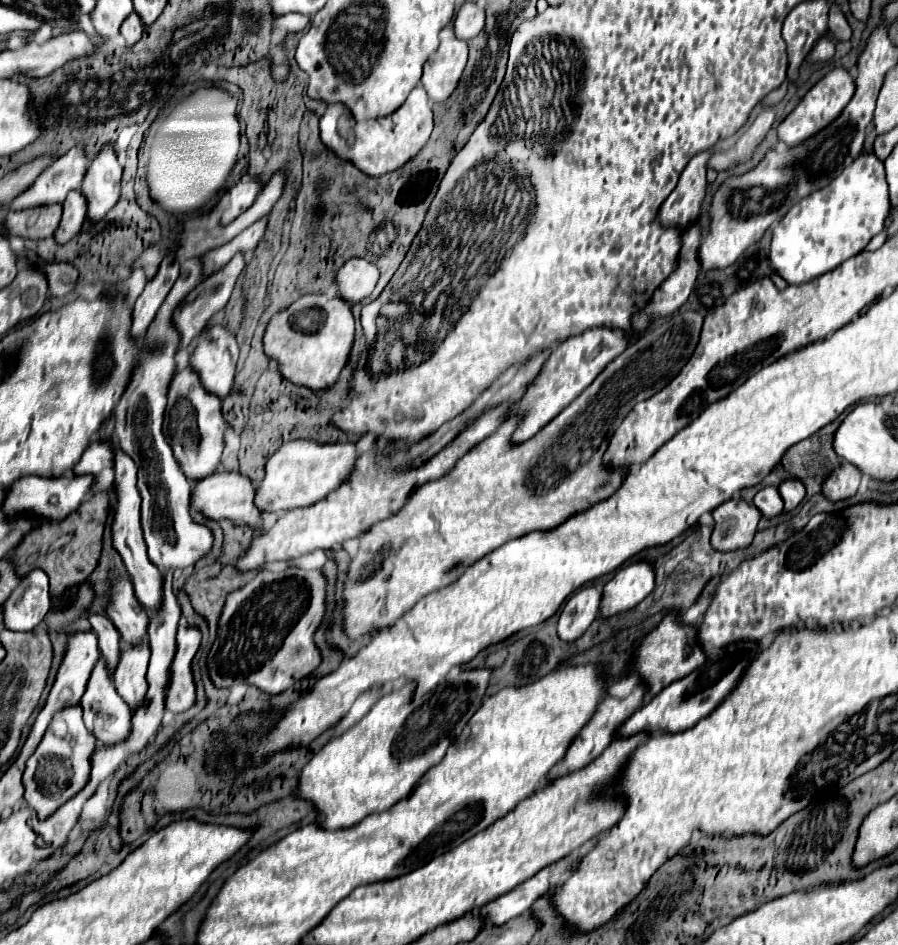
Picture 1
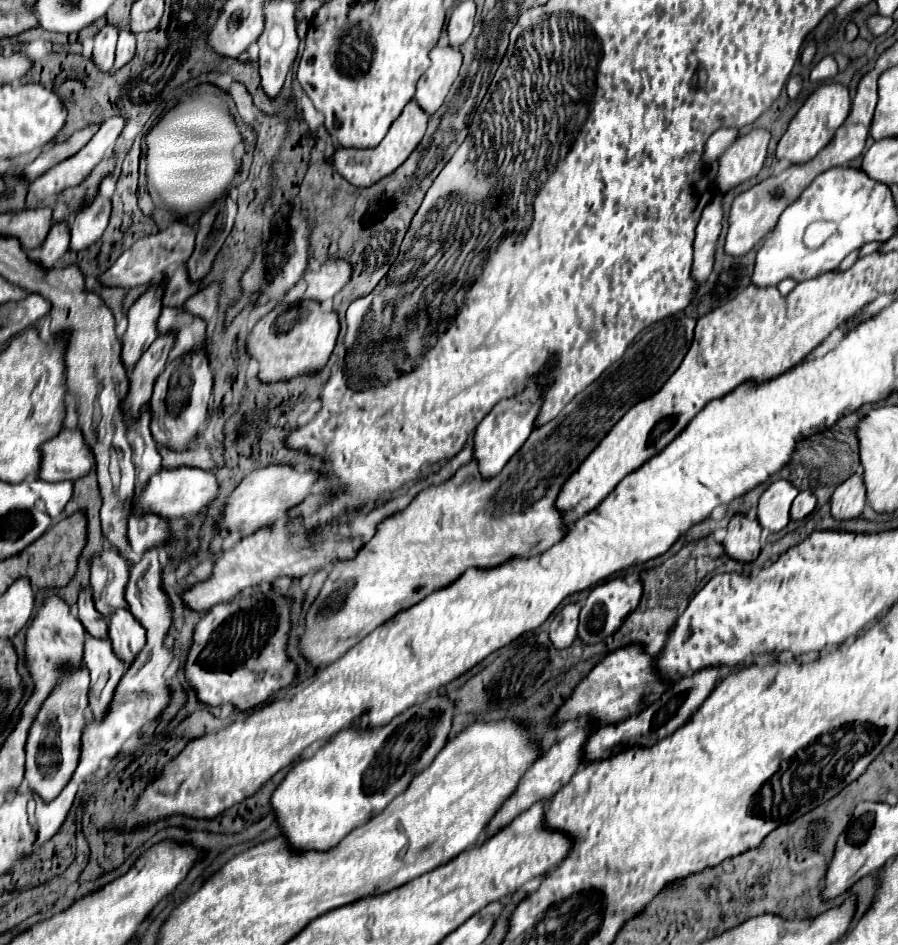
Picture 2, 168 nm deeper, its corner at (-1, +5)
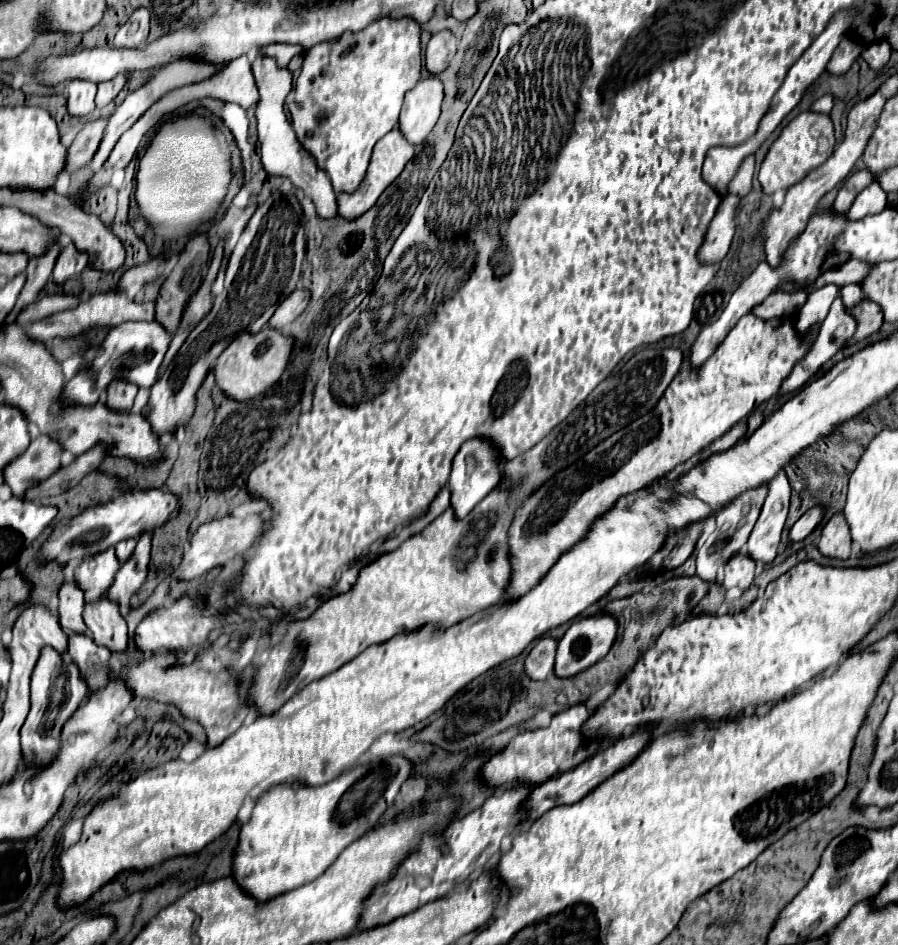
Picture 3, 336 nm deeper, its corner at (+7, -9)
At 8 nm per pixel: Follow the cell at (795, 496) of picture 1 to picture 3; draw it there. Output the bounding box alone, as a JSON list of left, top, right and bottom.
[788,507,824,541]

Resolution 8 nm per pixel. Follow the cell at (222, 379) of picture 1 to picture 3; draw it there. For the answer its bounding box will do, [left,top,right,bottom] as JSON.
[64,323,174,405]

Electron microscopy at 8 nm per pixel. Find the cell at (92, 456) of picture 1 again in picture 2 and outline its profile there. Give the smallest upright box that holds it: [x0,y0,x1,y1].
[38,423,94,483]

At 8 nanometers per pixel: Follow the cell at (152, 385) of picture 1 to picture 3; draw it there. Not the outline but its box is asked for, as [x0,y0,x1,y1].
[116,539,136,563]

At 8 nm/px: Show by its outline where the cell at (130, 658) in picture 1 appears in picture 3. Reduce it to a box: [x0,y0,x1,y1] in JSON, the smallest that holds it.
[84,597,128,653]

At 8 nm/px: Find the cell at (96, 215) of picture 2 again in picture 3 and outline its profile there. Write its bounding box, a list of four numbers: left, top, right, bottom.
[54,243,88,283]

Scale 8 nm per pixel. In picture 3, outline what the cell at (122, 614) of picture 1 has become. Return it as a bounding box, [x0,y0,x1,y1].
[74,549,120,603]

